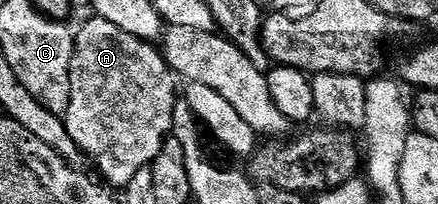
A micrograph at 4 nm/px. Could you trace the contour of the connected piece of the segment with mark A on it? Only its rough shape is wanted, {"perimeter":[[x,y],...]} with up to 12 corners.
{"perimeter":[[97,16],[77,27],[68,136],[125,188],[174,129],[176,75]]}

